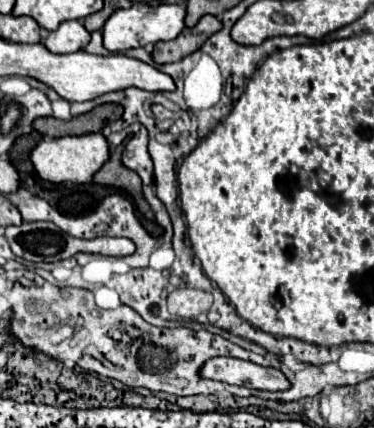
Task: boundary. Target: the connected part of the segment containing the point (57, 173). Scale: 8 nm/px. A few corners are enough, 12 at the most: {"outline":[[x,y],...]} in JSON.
{"outline":[[101,133],[43,137],[31,151],[41,179],[91,183],[109,159]]}

